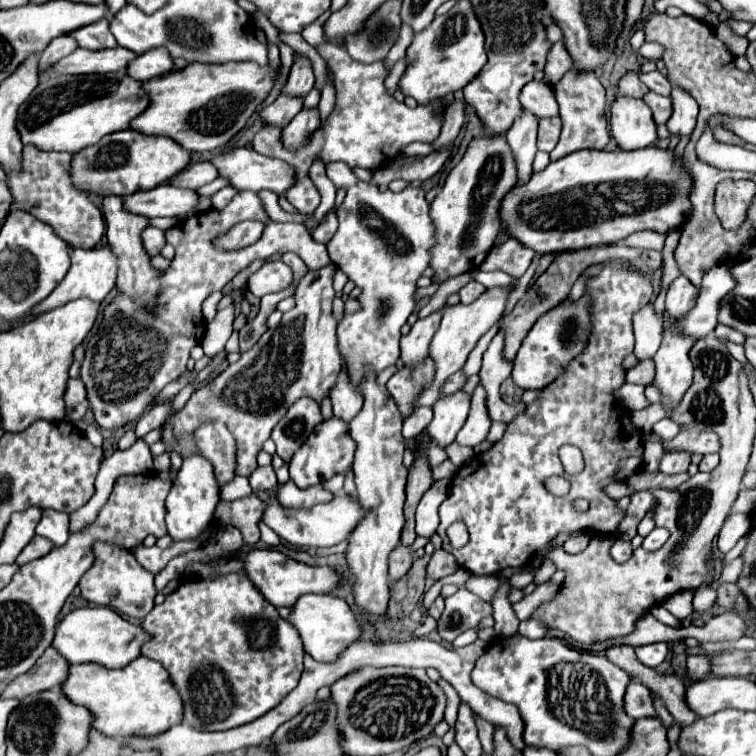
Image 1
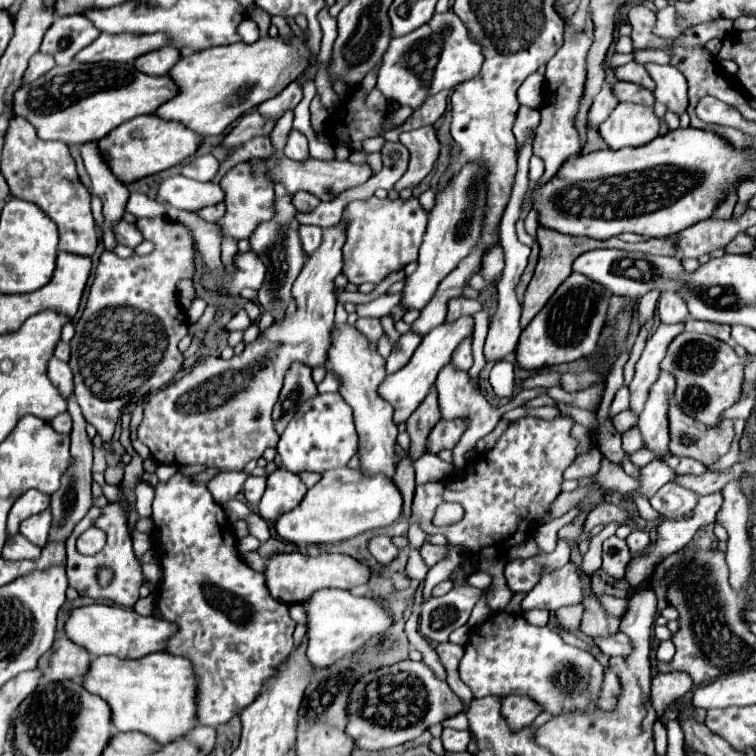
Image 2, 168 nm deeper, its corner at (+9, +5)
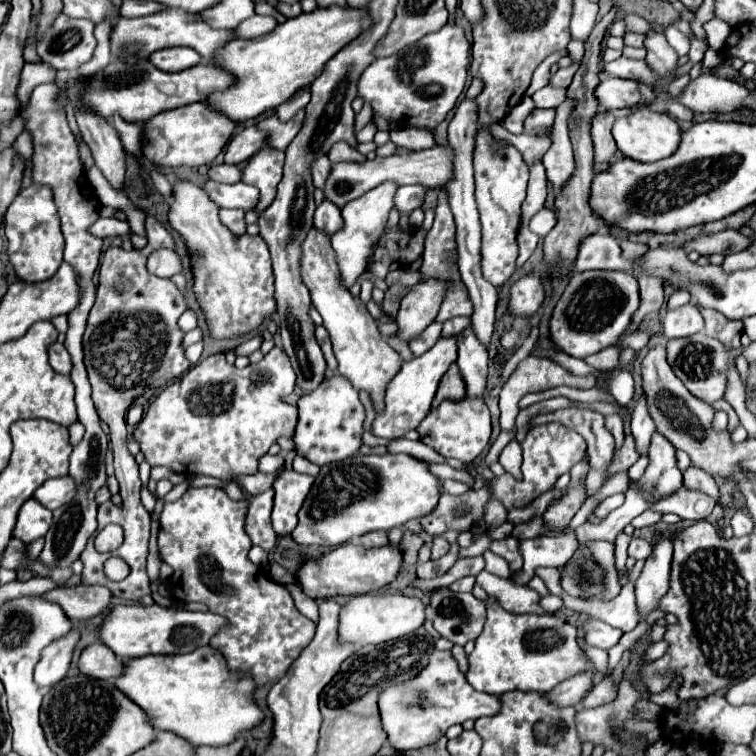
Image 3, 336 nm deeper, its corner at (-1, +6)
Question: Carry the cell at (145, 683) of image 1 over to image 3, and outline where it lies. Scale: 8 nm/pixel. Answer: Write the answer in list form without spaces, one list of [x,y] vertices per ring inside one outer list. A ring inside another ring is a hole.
[[[211,646],[189,654],[123,660],[123,672],[113,684],[147,714],[151,726],[157,730],[169,730],[193,746],[221,746],[233,742],[239,732],[255,728],[263,720],[263,712],[253,702],[255,684],[251,678],[231,674],[225,658]]]

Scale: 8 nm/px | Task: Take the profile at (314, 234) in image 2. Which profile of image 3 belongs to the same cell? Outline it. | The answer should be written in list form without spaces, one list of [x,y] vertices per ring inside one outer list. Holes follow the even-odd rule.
[[[313,228],[311,234],[307,234],[307,242],[303,242],[303,282],[307,284],[311,292],[311,302],[317,308],[317,312],[323,318],[323,326],[327,328],[333,352],[339,362],[337,372],[345,376],[357,390],[363,390],[369,394],[373,408],[377,414],[385,410],[385,388],[395,378],[395,374],[401,370],[403,358],[385,342],[381,336],[375,320],[365,308],[365,302],[361,298],[353,298],[349,290],[343,290],[339,284],[339,270],[333,258],[333,250],[329,244],[329,236],[323,230]]]

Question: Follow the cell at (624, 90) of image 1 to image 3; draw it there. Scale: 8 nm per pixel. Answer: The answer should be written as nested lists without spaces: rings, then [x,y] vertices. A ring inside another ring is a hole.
[[[597,112],[593,118],[593,128],[591,128],[591,136],[593,136],[593,150],[595,150],[595,162],[609,162],[613,152],[617,150],[613,134],[611,134],[611,124],[613,124],[615,116],[611,114],[603,114]]]

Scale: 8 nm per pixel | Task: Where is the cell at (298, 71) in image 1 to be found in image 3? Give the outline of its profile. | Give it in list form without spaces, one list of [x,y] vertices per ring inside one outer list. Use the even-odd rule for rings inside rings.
[[[301,108],[291,120],[281,122],[277,114],[271,114],[269,118],[259,122],[261,130],[267,130],[271,142],[267,146],[275,148],[275,150],[285,150],[291,142],[291,138],[295,138],[295,134],[301,130],[303,126],[303,118],[305,118],[305,108]]]

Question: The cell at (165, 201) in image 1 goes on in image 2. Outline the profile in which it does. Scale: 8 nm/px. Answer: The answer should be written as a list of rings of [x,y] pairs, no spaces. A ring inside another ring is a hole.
[[[175,175],[171,179],[165,179],[159,187],[157,201],[171,203],[179,209],[199,211],[209,205],[217,205],[223,199],[225,193],[221,191],[219,183],[201,183],[183,175]]]

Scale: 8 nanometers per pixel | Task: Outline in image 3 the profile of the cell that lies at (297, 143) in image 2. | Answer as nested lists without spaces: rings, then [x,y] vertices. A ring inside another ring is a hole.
[[[319,156],[319,158],[315,158],[315,162],[311,162],[311,176],[313,176],[313,184],[317,188],[323,188],[323,178],[327,176],[329,168],[331,168],[331,162],[327,156]]]

